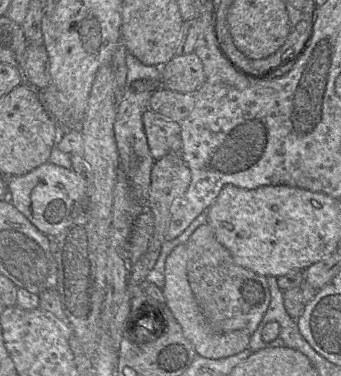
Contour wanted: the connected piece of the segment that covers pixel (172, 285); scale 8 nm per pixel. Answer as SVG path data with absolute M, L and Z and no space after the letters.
M179 244L167 256L165 262L165 284L162 292L167 306L182 328L184 337L193 345L197 355L209 359L221 359L248 349L250 340L248 333L241 330L218 333L209 326L194 297L187 278L186 244Z

